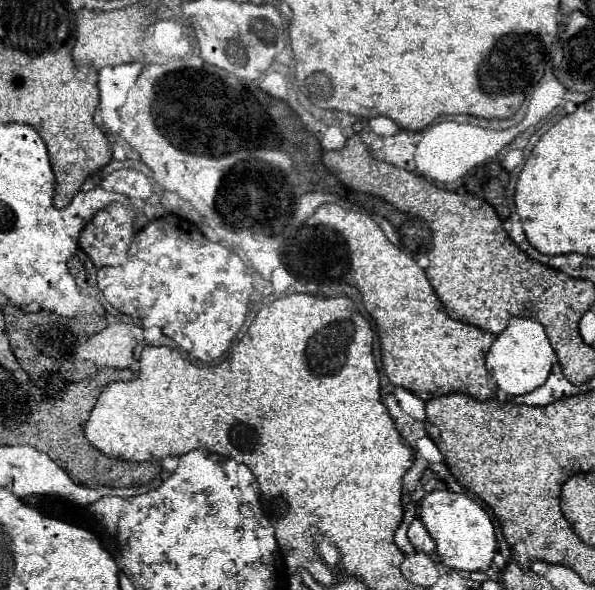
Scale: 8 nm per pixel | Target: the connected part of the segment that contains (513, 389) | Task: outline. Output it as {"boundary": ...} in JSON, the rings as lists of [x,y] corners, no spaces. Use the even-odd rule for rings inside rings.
{"boundary":[[[513,317],[487,351],[487,369],[495,377],[499,389],[507,395],[525,395],[541,387],[547,381],[547,375],[551,373],[555,361],[557,357],[543,331],[543,325],[529,317]]]}

